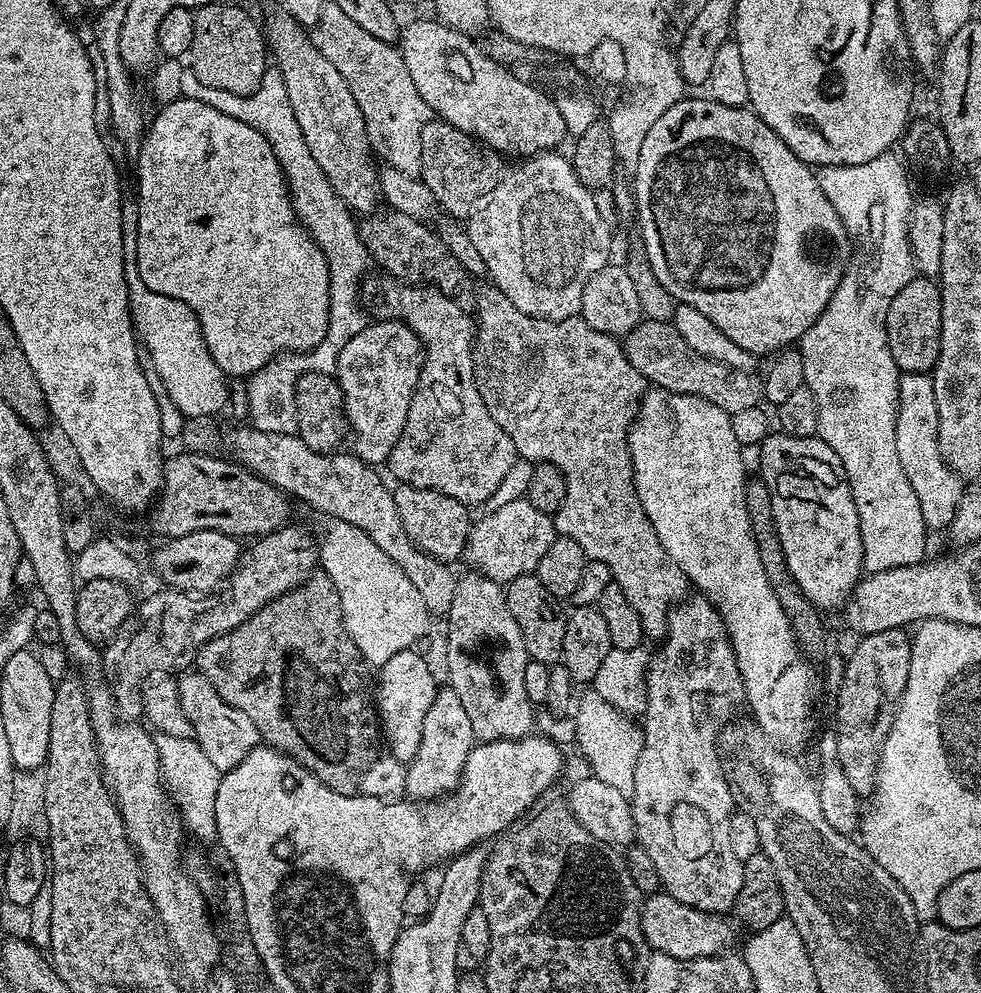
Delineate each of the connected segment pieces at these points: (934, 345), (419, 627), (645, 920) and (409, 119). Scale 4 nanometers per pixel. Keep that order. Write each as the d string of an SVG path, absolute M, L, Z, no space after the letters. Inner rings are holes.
M917 275L906 282L898 294L894 294L894 302L890 302L890 310L886 314L886 338L890 354L901 373L931 373L938 362L942 338L942 298L940 285L935 279Z
M329 519L327 523L328 525L324 528L324 537L319 537L318 540L318 564L338 590L346 630L354 646L358 646L365 664L379 666L390 662L394 654L416 646L416 643L427 634L430 615L426 604L422 602L417 587L368 534L364 534L362 530L350 525L349 522Z
M663 890L643 897L640 917L642 934L649 949L666 954L670 958L697 960L703 956L719 956L727 953L731 949L728 947L736 940L737 925L727 915L691 908L686 906L686 902L678 902L678 898Z
M331 2L325 3L320 23L314 28L314 43L330 62L334 62L338 74L346 78L350 86L350 94L354 94L354 102L362 110L362 118L366 126L368 140L372 143L373 153L389 168L402 170L402 174L410 174L419 177L420 167L422 166L422 126L426 126L429 120L433 119L434 113L430 106L420 104L418 90L414 90L414 82L410 78L410 70L406 70L406 62L400 57L399 47L378 42L376 38L366 34L362 26L358 26L338 6Z

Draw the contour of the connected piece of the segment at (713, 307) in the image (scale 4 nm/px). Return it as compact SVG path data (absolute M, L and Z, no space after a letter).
M705 98L705 100L682 99L674 106L670 106L670 110L666 110L666 114L662 114L662 118L658 118L658 122L654 122L654 126L650 126L646 139L642 142L642 154L638 154L635 171L642 175L642 182L645 182L650 178L653 168L658 168L658 172L654 172L652 188L656 188L658 196L664 194L666 198L664 200L654 198L656 192L652 192L654 220L650 224L638 224L639 239L643 241L654 238L654 232L650 232L650 230L652 228L658 230L662 226L662 222L678 222L676 224L676 228L680 228L678 236L682 234L682 244L680 244L682 262L672 262L672 264L666 262L666 256L670 256L670 254L664 254L664 250L660 246L664 234L660 234L660 242L656 242L656 244L642 242L643 255L647 260L654 260L652 268L654 278L658 278L658 282L662 282L662 286L672 295L673 300L686 306L694 306L694 310L698 310L698 314L706 314L706 318L710 318L710 322L714 322L714 326L718 326L718 330L722 330L722 334L726 334L726 338L730 338L730 342L734 342L734 346L742 346L742 350L746 354L752 355L752 352L756 356L764 356L767 352L776 354L795 345L800 337L806 334L806 330L810 330L810 326L820 317L822 310L826 310L834 290L844 276L844 269L850 259L848 231L844 229L844 223L838 210L834 210L834 206L830 206L830 198L826 198L817 173L804 161L799 160L790 150L790 146L786 146L786 142L782 142L782 138L778 138L778 134L774 134L774 130L770 130L770 126L766 126L766 122L762 122L762 118L758 118L751 107L726 106L711 98Z

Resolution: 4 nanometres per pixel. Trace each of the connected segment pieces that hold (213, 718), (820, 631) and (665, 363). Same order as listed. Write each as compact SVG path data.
M185 671L185 676L178 680L182 710L186 718L190 718L192 735L198 746L202 746L202 754L206 754L206 758L210 758L210 762L214 762L214 766L218 766L223 774L236 768L238 762L242 762L242 758L246 758L246 754L261 743L260 732L242 710L230 706L230 702L226 702L218 690L210 686L205 676L201 676L199 671L191 671Z
M752 478L744 485L746 494L746 514L750 518L750 530L754 534L754 546L758 546L758 559L762 561L762 570L766 570L766 582L770 582L770 590L774 590L774 598L786 610L786 618L792 624L796 642L800 651L809 658L824 656L828 652L828 640L824 637L824 620L821 609L815 608L802 594L802 586L794 582L794 574L790 574L790 566L786 566L786 550L782 550L782 538L778 538L778 526L774 522L774 506L770 502L770 490L764 481Z
M641 319L633 332L623 337L622 343L626 358L630 358L630 366L634 366L649 385L665 388L674 394L701 396L706 398L706 402L714 402L718 410L726 410L729 416L761 403L764 385L759 375L751 376L744 368L727 368L724 364L706 359L698 354L698 350L690 350L686 338L678 334L675 323Z

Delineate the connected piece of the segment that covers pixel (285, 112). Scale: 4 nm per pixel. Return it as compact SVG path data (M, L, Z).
M186 70L182 74L180 94L185 100L206 102L214 106L214 110L222 110L222 114L230 114L230 118L238 118L261 132L266 142L270 142L280 169L284 171L284 181L288 184L288 194L292 197L296 219L320 248L324 244L332 244L332 248L328 248L328 252L332 252L332 269L328 271L332 283L330 314L322 342L318 342L318 346L314 346L310 352L281 354L246 380L251 427L267 433L290 435L296 431L294 390L298 378L308 373L331 375L335 371L338 354L342 354L342 346L346 346L346 342L350 342L354 334L366 327L360 300L362 301L362 281L369 275L370 257L360 237L357 221L352 221L353 213L342 203L334 186L330 186L326 174L322 174L322 166L314 162L314 154L310 154L306 138L302 138L302 129L298 127L292 113L279 71L265 72L258 90L254 90L250 95L235 96L226 90L214 90L214 86L198 82L196 75L191 70Z

